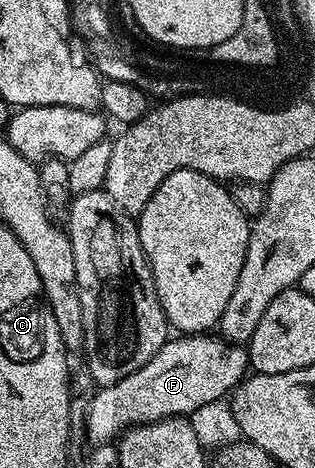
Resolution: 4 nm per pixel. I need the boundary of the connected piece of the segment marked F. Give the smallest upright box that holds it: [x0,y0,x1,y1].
[85,333,250,445]

